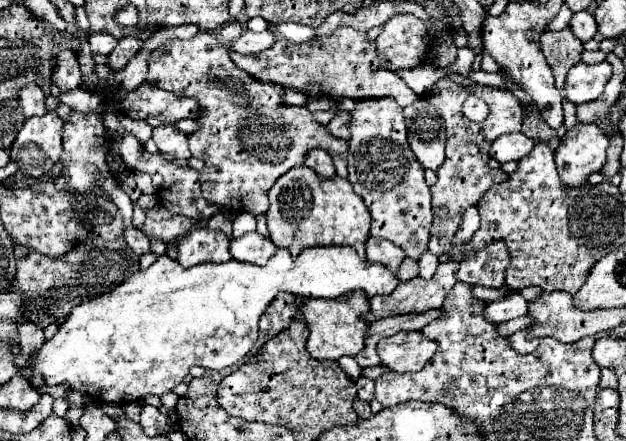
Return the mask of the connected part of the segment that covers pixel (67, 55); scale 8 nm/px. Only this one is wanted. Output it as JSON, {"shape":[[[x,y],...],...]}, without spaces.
{"shape":[[[68,49],[56,51],[56,53],[58,55],[56,55],[56,69],[54,69],[52,81],[54,81],[54,85],[58,85],[58,89],[62,93],[68,93],[70,89],[82,85],[80,63],[78,63],[78,57]]]}

